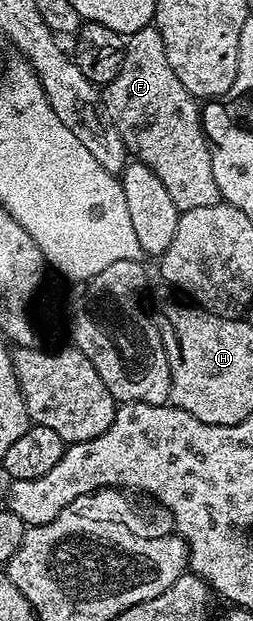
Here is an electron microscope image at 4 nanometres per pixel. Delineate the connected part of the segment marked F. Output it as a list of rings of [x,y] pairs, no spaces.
[[[154,24],[126,38],[121,71],[102,90],[101,105],[106,120],[114,125],[128,150],[161,179],[169,199],[180,211],[220,204],[217,179],[213,179],[211,146],[203,134],[200,102],[181,87],[181,79],[169,67],[165,39],[161,39]]]

